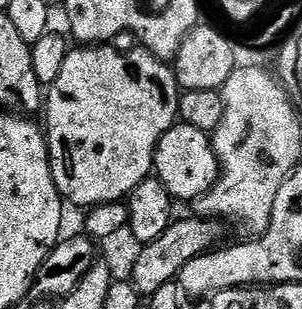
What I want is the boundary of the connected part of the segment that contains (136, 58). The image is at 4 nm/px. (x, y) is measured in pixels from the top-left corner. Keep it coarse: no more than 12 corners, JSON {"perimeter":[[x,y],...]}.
{"perimeter":[[76,46],[46,92],[69,205],[123,201],[176,125],[176,73]]}

